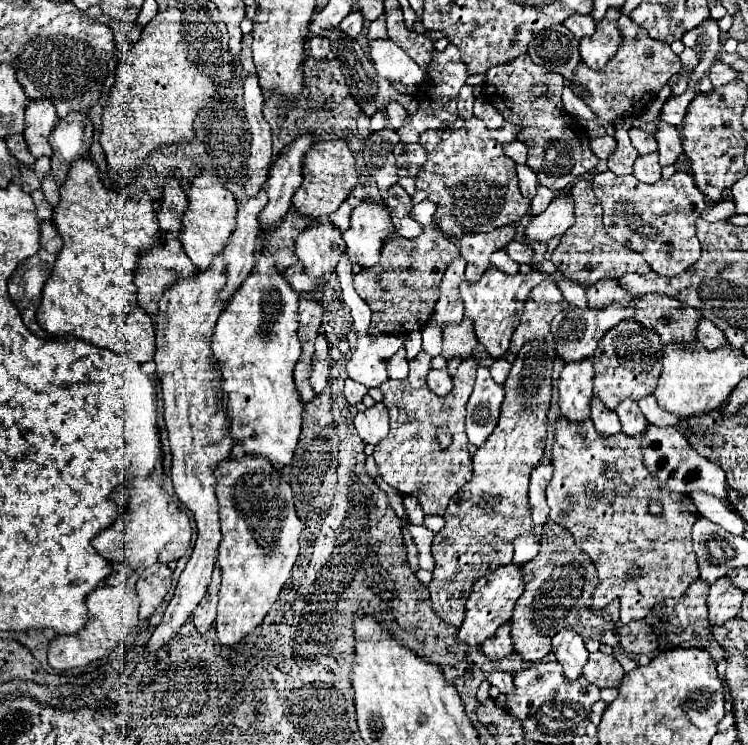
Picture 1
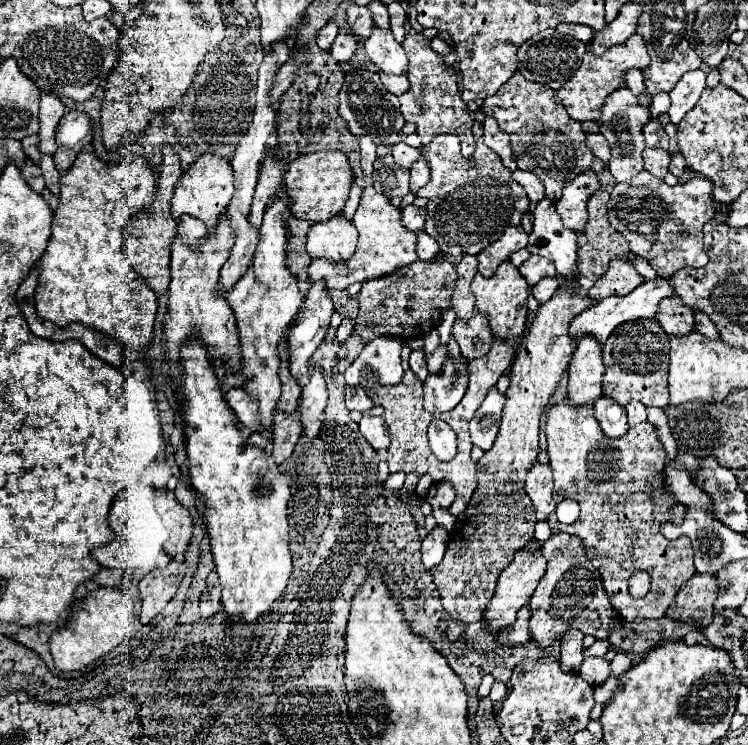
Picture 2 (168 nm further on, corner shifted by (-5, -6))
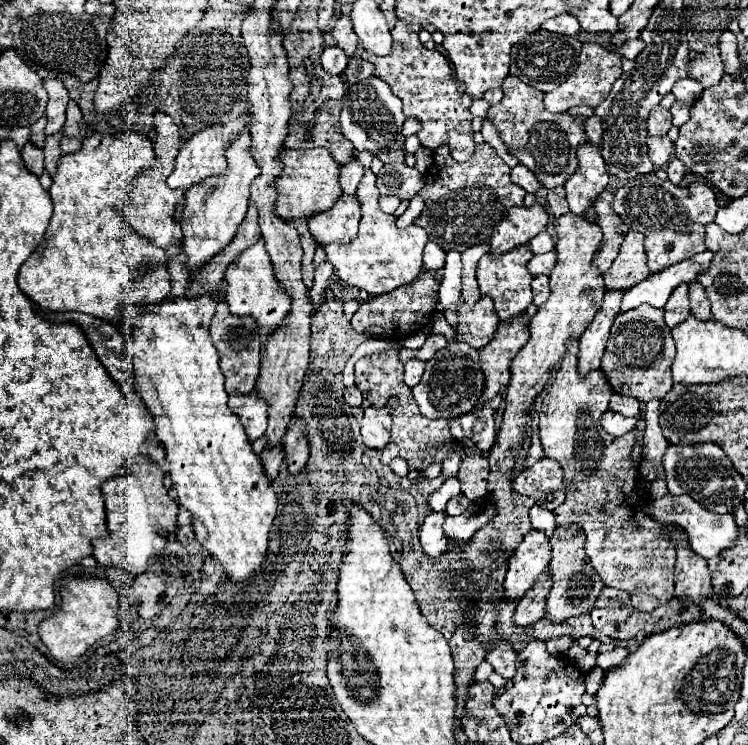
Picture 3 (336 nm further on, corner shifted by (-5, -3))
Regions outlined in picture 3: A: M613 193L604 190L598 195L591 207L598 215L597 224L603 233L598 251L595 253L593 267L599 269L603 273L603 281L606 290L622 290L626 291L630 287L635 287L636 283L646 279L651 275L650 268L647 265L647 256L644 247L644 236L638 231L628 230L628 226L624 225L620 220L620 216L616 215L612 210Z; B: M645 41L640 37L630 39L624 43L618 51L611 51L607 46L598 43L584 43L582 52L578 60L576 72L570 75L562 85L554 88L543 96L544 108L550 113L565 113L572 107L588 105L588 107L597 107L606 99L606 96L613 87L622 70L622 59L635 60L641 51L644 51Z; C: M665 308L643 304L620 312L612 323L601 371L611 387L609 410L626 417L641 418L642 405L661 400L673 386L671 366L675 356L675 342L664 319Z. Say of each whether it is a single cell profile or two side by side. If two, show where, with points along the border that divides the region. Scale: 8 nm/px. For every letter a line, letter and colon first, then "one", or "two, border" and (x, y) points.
A: two, border (628, 230), (621, 240), (615, 258), (603, 274)
B: one
C: two, border (612, 393), (617, 392), (633, 396), (642, 404)

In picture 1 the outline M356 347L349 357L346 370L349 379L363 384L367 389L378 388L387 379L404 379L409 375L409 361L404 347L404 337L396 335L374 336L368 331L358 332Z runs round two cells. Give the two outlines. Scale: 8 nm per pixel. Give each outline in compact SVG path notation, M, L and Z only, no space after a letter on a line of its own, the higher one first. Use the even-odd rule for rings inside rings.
M368 331L358 332L357 348L346 364L349 379L367 389L378 388L388 379L386 362L403 346L404 337L401 336L374 336Z
M404 346L386 362L386 370L388 379L404 379L409 375L409 361Z

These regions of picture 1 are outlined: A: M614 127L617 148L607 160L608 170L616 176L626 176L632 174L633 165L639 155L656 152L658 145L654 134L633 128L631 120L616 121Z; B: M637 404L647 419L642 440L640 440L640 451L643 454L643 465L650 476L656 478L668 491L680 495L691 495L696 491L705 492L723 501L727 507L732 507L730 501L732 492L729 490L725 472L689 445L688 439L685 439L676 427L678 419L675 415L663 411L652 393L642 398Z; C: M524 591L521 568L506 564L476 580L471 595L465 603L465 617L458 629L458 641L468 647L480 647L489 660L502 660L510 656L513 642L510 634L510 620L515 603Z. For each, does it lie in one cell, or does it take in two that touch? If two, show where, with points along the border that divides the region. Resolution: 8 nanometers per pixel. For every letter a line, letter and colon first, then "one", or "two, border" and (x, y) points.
A: two, border (632, 126), (628, 130), (627, 135), (634, 149), (640, 154)
B: two, border (647, 422), (661, 424), (675, 426)
C: two, border (509, 623), (505, 622), (479, 646)

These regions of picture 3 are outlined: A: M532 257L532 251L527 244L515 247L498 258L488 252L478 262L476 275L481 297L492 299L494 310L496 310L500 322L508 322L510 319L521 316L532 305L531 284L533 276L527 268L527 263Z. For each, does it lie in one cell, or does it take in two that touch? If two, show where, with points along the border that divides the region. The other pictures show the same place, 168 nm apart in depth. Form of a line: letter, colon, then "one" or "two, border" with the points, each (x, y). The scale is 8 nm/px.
A: one

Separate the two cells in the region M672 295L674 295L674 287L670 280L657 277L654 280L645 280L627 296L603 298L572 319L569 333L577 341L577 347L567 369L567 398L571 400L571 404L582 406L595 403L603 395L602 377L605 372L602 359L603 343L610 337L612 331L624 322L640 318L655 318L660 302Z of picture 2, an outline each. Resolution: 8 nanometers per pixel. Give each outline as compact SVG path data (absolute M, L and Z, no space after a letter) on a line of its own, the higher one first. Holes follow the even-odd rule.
M659 277L654 278L654 280L645 280L627 296L603 298L594 306L589 307L588 310L583 310L581 314L577 314L569 326L570 336L578 341L583 336L591 334L600 343L605 343L612 331L624 322L640 318L655 318L660 302L672 295L674 295L674 287L670 280Z
M591 334L578 339L567 369L567 398L574 406L595 403L603 395L603 343Z

